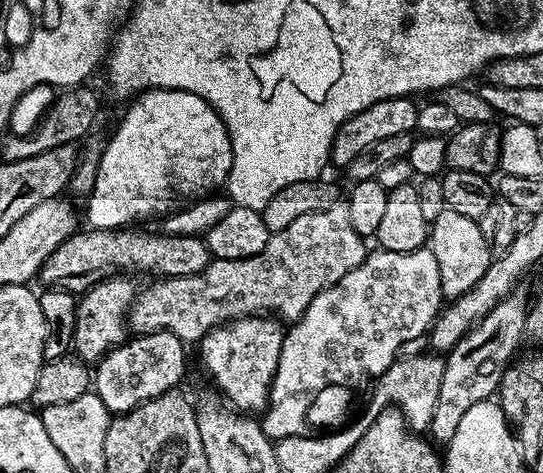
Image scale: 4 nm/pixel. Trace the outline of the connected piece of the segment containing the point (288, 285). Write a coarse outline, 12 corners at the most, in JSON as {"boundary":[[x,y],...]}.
{"boundary":[[348,204],[247,259],[154,280],[134,334],[200,342],[241,317],[298,321],[363,263]]}

